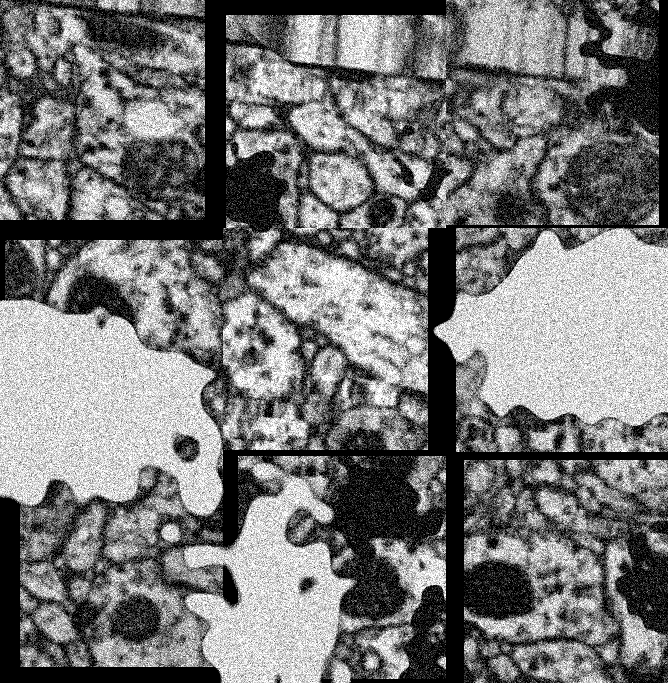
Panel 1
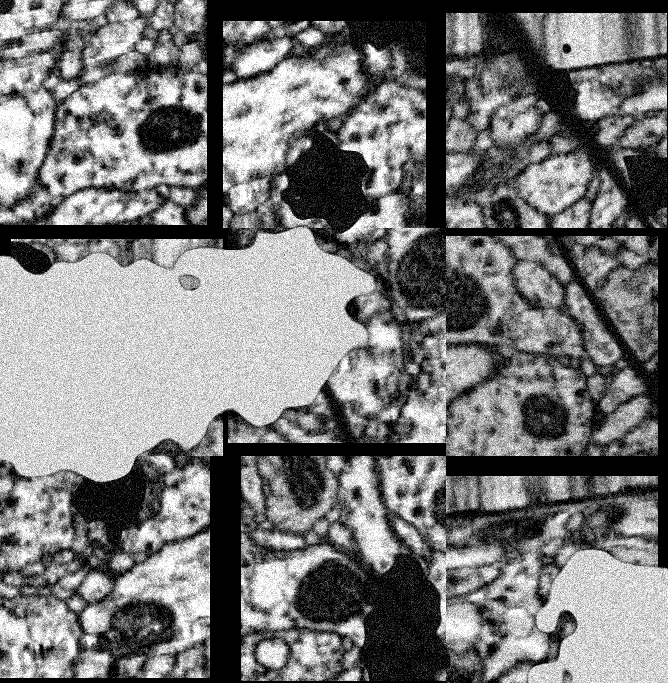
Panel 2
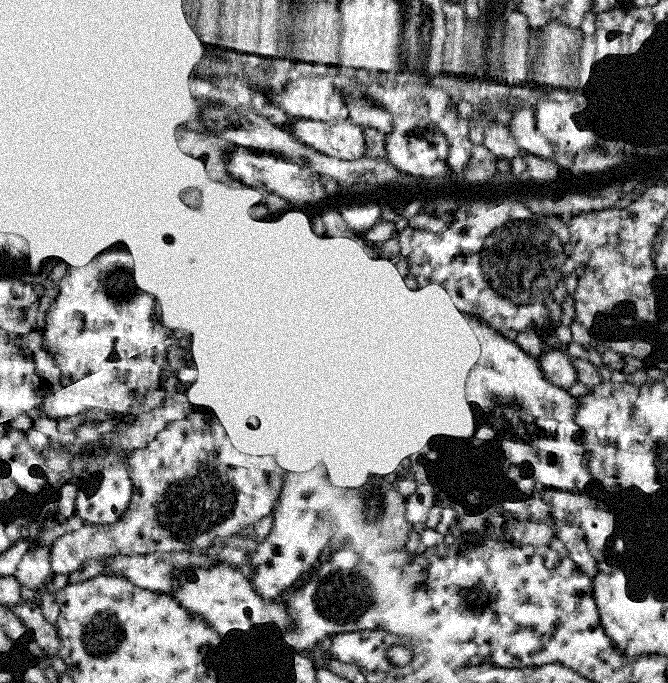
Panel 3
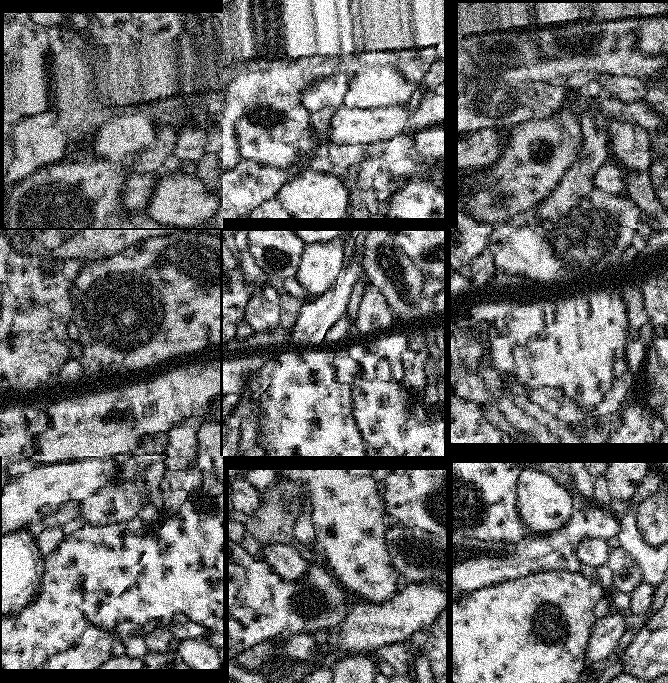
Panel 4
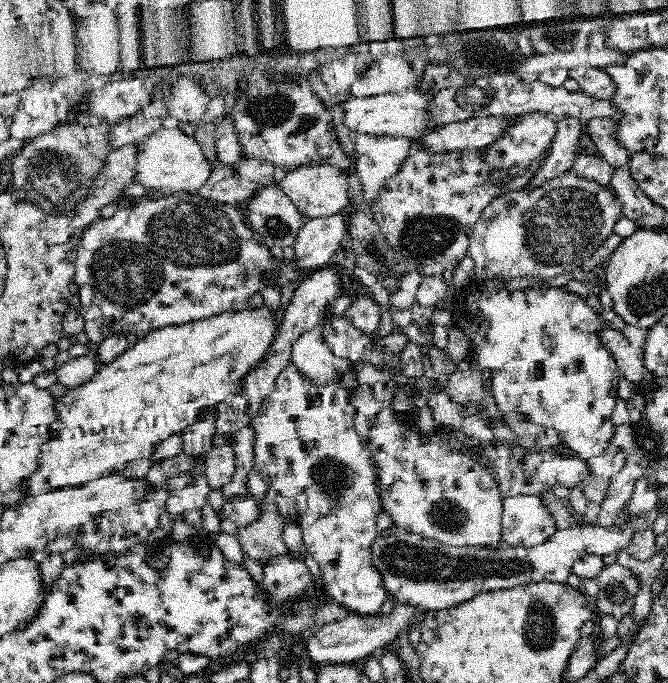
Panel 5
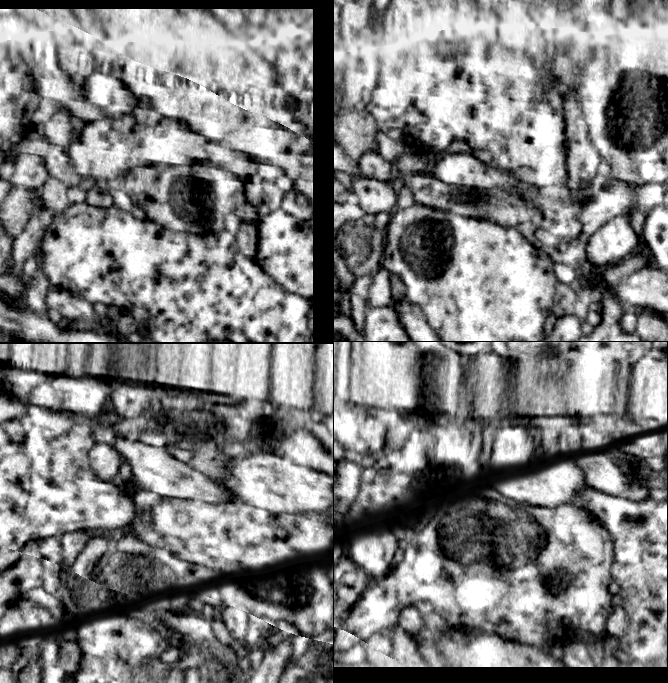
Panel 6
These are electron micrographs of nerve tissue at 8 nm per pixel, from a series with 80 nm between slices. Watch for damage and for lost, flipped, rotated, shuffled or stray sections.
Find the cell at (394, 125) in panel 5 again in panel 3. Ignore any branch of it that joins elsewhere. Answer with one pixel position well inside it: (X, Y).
(345, 140)

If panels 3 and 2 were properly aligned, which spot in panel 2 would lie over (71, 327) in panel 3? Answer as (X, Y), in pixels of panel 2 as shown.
(374, 365)

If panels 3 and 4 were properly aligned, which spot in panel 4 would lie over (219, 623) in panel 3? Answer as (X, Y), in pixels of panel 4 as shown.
(433, 621)

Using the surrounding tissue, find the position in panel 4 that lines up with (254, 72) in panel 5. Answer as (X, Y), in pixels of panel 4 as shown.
(248, 80)

